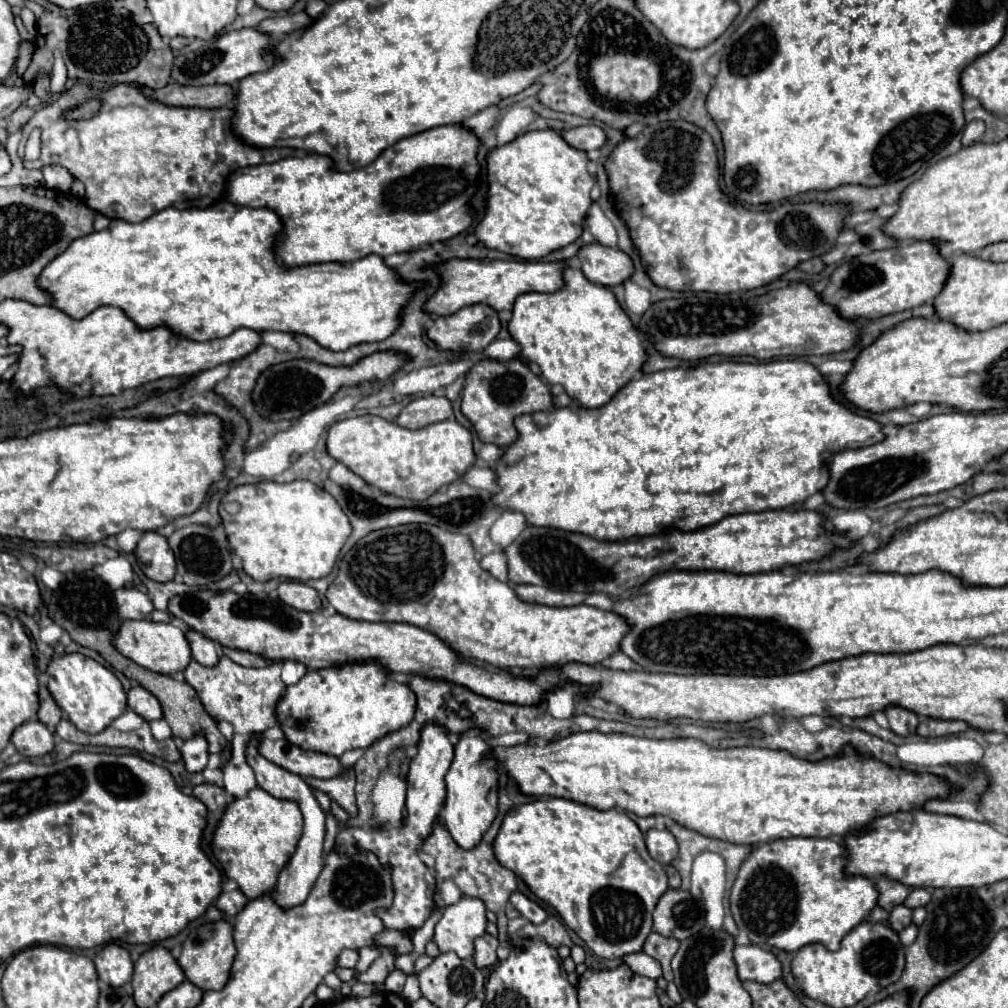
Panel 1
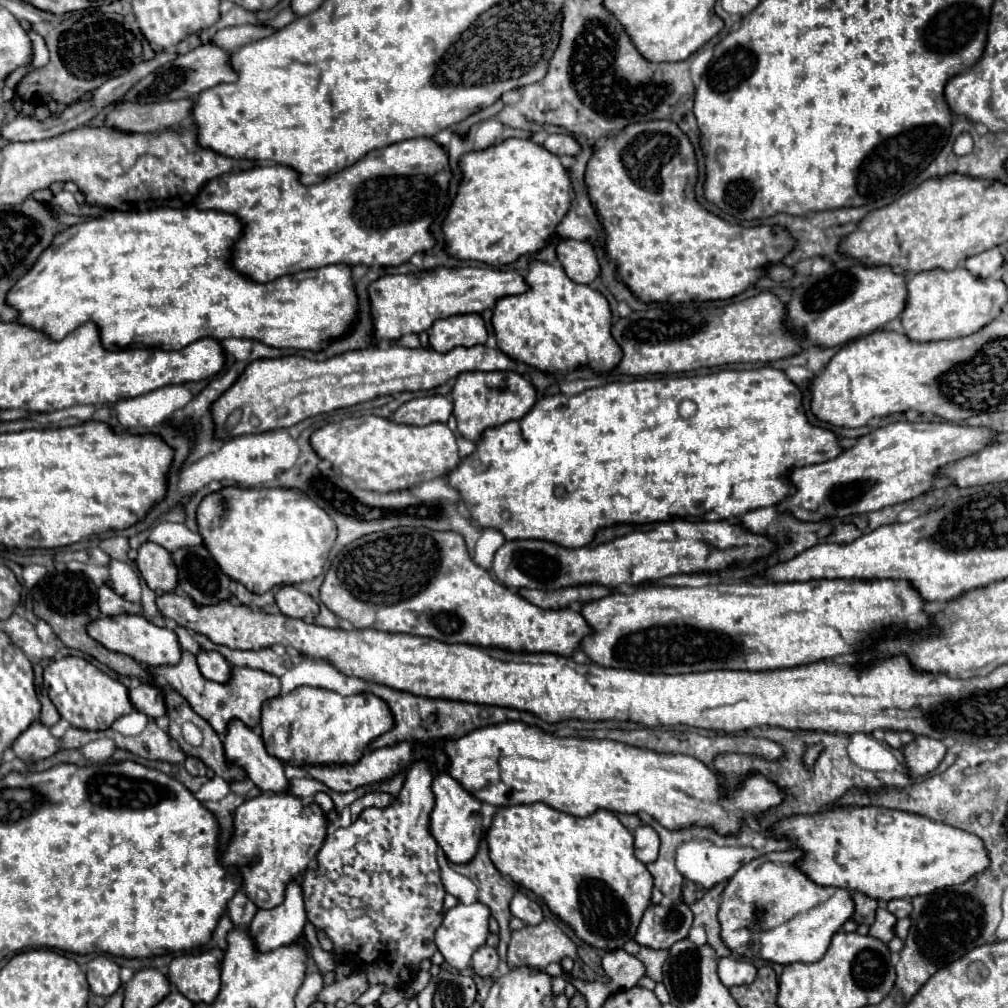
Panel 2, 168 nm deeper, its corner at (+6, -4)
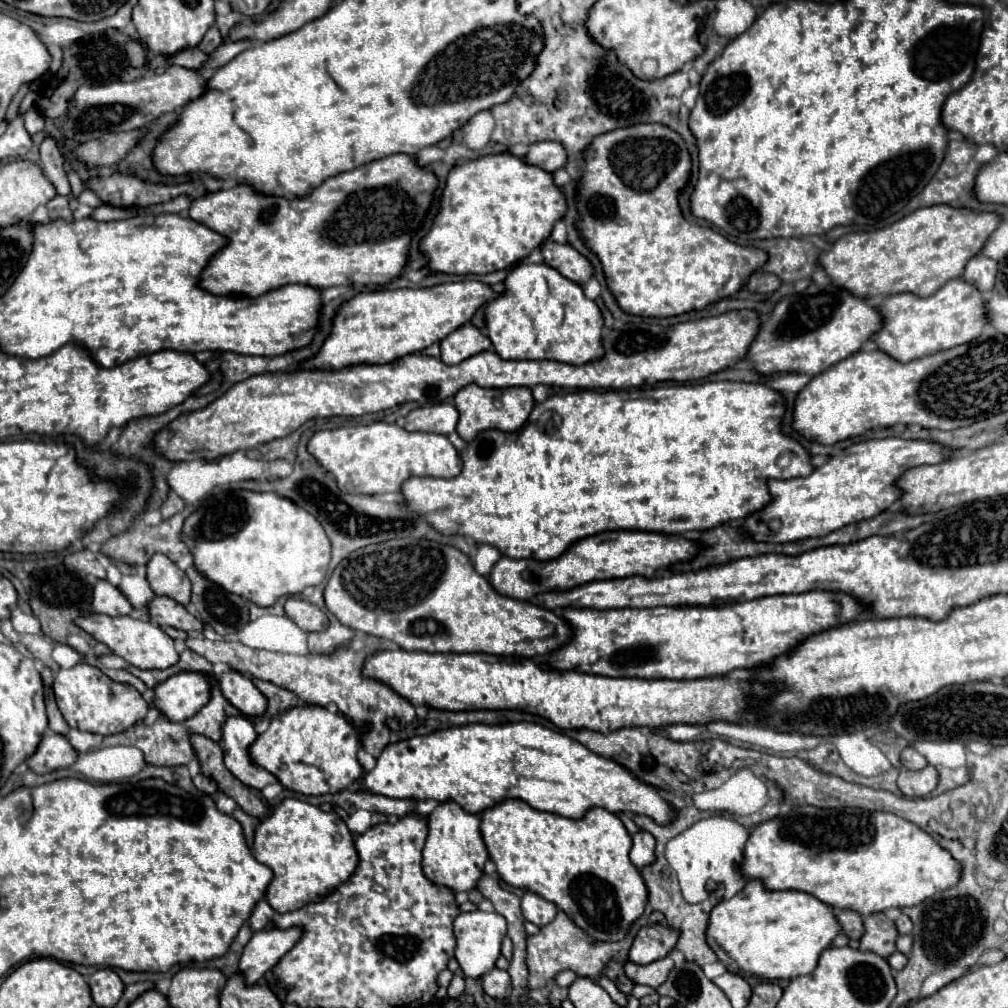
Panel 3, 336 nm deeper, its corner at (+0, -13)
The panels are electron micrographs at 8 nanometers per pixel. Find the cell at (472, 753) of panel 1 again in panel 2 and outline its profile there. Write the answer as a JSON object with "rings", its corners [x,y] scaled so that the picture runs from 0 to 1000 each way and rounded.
{"rings":[[[440,760],[431,776],[429,776],[429,786],[433,792],[433,800],[427,808],[427,825],[433,831],[433,835],[440,841],[440,847],[446,855],[450,857],[460,857],[466,851],[470,851],[474,843],[474,835],[478,829],[478,796],[472,794],[466,786],[458,782],[446,768],[444,760]]]}

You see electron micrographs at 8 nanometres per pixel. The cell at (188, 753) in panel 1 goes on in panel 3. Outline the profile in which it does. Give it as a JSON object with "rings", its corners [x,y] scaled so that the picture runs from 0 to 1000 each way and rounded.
{"rings":[[[200,767],[192,771],[192,779],[194,779],[194,783],[196,783],[196,785],[200,785],[200,787],[204,787],[204,789],[212,789],[212,787],[214,787],[214,783],[216,783],[216,781],[214,781],[214,777],[212,777],[210,773],[202,771]]]}

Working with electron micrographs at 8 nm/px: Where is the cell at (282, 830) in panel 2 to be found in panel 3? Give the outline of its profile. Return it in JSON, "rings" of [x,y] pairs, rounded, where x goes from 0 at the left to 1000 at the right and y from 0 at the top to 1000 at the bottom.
{"rings":[[[286,791],[264,811],[252,832],[252,850],[272,864],[264,894],[276,906],[294,904],[306,896],[319,894],[335,878],[343,876],[355,860],[351,828],[333,807],[323,807],[313,799]]]}

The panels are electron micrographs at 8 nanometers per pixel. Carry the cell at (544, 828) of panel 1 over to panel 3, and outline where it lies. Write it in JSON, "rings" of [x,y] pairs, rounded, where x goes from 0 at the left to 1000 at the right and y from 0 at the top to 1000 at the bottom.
{"rings":[[[500,793],[490,801],[478,805],[476,824],[484,848],[490,854],[498,874],[508,880],[530,884],[540,892],[552,896],[573,920],[583,924],[583,928],[587,928],[589,932],[619,932],[619,928],[623,928],[625,924],[625,918],[639,906],[639,896],[643,896],[643,882],[639,880],[635,864],[627,858],[623,850],[627,832],[609,807],[597,801],[587,801],[581,805],[579,811],[563,813],[558,809],[528,803],[518,793]]]}

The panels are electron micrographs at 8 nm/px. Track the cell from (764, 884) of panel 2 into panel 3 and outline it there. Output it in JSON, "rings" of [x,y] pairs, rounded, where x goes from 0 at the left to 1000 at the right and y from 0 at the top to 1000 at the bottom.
{"rings":[[[744,874],[726,892],[714,894],[702,912],[700,932],[730,959],[748,969],[788,971],[808,963],[812,949],[833,926],[825,900],[794,884],[758,884],[754,874]]]}

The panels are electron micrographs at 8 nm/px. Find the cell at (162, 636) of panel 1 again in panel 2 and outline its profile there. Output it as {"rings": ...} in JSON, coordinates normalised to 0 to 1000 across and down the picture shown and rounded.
{"rings":[[[121,609],[117,613],[105,613],[105,611],[97,613],[97,617],[91,617],[87,621],[87,629],[95,637],[99,637],[103,643],[107,643],[109,647],[125,649],[125,651],[133,653],[135,657],[149,661],[149,663],[175,661],[181,651],[181,643],[179,643],[179,637],[177,637],[177,631],[173,625],[157,623],[149,615],[145,615],[143,611],[137,611],[137,609]]]}

